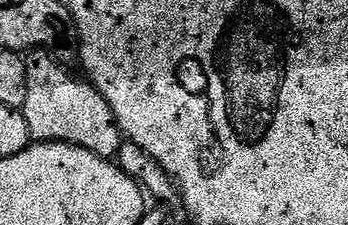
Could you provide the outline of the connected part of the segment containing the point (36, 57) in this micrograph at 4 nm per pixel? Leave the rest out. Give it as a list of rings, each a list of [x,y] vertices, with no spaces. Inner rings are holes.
[[[36,49],[26,57],[27,102],[24,108],[30,139],[38,142],[66,142],[95,152],[95,156],[116,159],[123,135],[111,112],[111,104],[93,87],[92,82],[76,78],[68,65],[57,61],[45,50]]]

